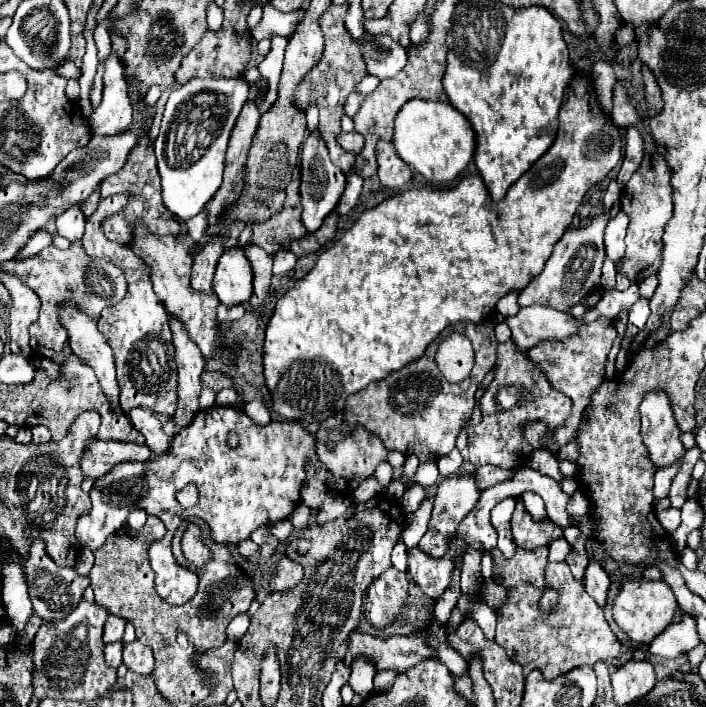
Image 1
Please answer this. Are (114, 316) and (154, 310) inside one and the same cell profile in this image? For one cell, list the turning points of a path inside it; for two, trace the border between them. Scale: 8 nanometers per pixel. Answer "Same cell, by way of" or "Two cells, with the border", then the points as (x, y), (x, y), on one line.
Same cell, by way of (139, 316)

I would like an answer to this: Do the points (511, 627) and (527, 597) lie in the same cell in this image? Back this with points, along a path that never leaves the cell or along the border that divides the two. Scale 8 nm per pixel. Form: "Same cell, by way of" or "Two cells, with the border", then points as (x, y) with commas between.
Same cell, by way of (521, 621), (525, 610)

